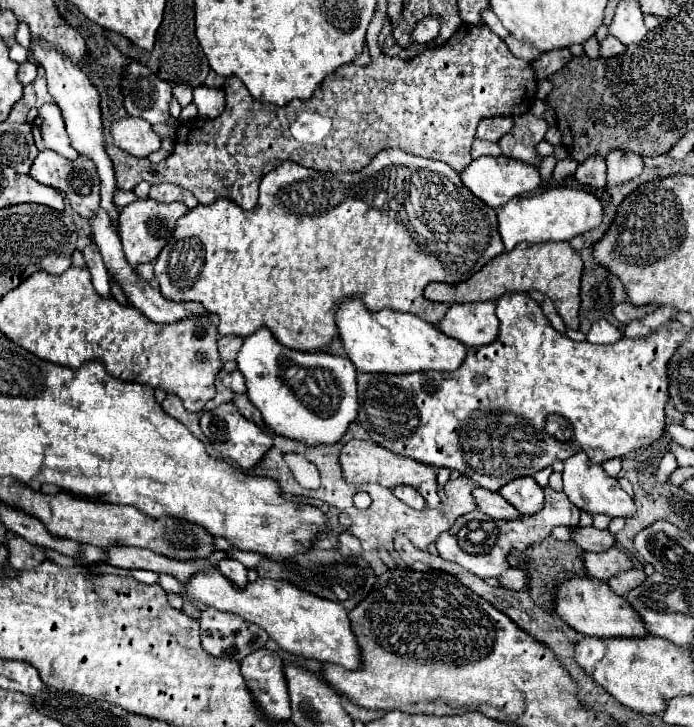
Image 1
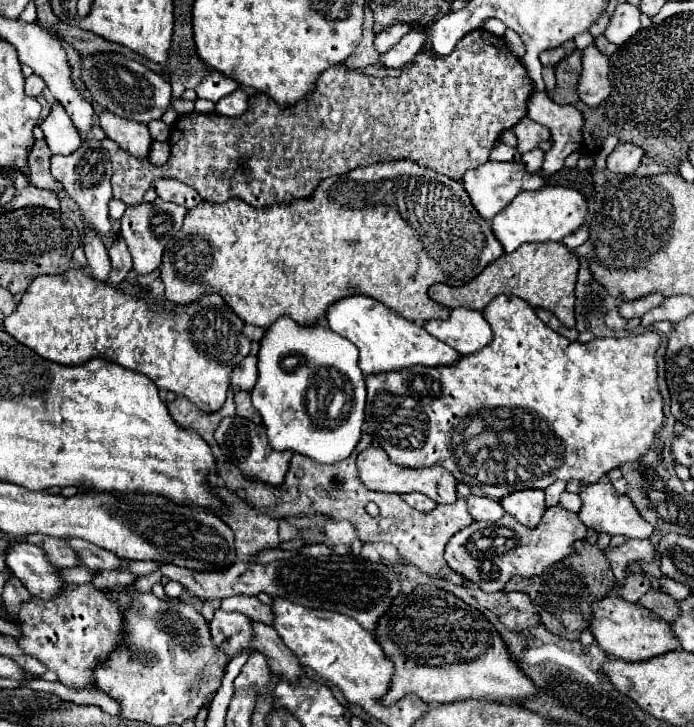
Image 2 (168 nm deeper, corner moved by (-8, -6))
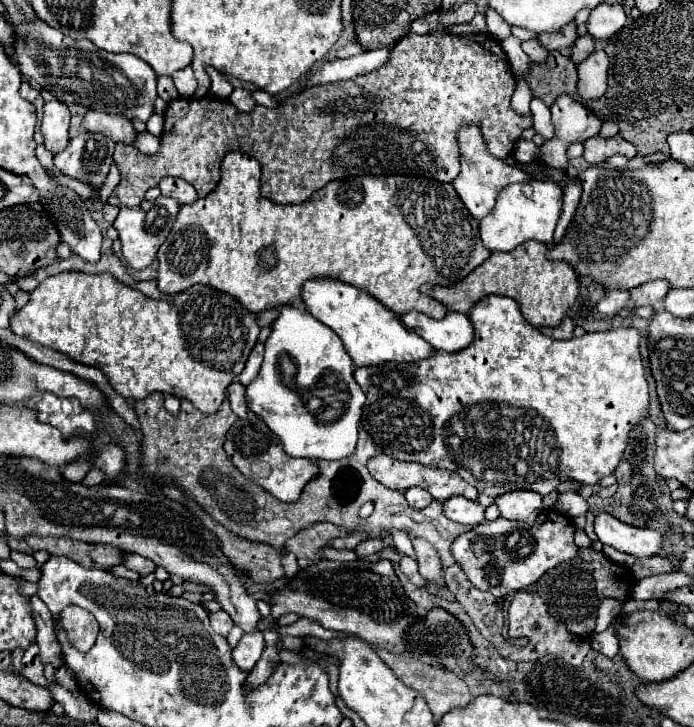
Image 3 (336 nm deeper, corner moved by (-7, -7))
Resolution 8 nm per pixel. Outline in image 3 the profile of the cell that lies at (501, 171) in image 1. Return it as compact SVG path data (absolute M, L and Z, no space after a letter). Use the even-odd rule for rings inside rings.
M467 126L461 128L463 138L461 142L461 174L453 180L453 186L459 194L459 198L463 200L463 204L467 206L467 210L471 212L471 216L475 220L485 218L497 202L497 196L501 194L501 190L513 182L529 182L529 174L523 172L517 166L509 166L503 160L491 156L487 150L483 150L483 146L479 146L479 128L475 126Z

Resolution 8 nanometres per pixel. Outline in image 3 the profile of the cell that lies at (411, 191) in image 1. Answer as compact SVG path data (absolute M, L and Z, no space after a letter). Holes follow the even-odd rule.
M239 150L229 152L223 158L221 182L217 184L217 188L209 196L195 200L191 206L181 206L181 210L177 214L177 220L175 220L167 240L161 244L161 248L157 252L157 260L159 260L157 284L159 284L159 290L163 294L171 294L173 296L173 294L179 294L179 292L191 288L193 284L207 284L207 286L211 286L215 290L227 292L229 296L237 298L243 304L245 310L249 310L253 314L261 314L265 310L287 306L287 304L293 304L295 300L301 300L301 290L303 290L303 284L307 280L313 280L313 278L335 278L335 280L341 280L345 284L351 284L351 286L357 286L357 288L369 292L373 298L377 298L381 304L385 304L389 310L393 310L399 316L403 316L407 312L423 312L423 314L427 314L431 318L443 318L447 314L447 308L441 302L437 302L437 300L429 298L429 296L423 296L419 292L419 286L423 282L435 282L439 286L457 284L459 280L463 280L469 272L473 272L477 266L481 266L491 256L491 252L481 242L479 222L461 204L461 198L457 196L457 192L455 192L455 188L451 184L443 184L439 180L423 178L423 176L397 176L397 174L395 176L393 174L387 174L387 176L357 176L357 178L347 178L347 180L331 180L325 188L317 190L303 204L285 204L285 206L281 206L281 204L273 204L273 202L269 202L269 200L265 200L261 196L260 179L261 166L255 158L251 158L249 154L239 152Z

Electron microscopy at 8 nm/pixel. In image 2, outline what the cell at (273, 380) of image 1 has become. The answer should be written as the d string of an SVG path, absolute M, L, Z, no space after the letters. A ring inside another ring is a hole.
M286 315L276 319L262 339L258 381L250 393L276 451L302 453L318 463L338 463L360 441L366 383L358 367L358 349L326 325L296 325Z

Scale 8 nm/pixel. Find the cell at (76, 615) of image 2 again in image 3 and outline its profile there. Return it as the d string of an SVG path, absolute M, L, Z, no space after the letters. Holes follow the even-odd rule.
M67 606L59 614L57 620L53 618L53 624L55 624L55 630L57 628L65 630L69 644L73 648L77 648L79 652L91 650L95 644L95 638L99 634L99 624L97 624L95 616L81 606Z

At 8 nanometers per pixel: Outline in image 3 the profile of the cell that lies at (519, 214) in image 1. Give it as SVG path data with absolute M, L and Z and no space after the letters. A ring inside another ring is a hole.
M531 180L523 184L511 184L499 194L495 210L479 222L481 240L491 252L495 250L511 252L527 240L539 240L543 244L551 244L553 230L561 216L561 208L563 208L563 190L555 182Z

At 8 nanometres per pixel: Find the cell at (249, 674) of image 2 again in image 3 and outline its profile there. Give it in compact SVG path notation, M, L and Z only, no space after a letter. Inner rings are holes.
M257 632L255 636L243 634L243 638L239 640L237 648L233 650L233 660L235 660L235 664L237 664L243 672L249 672L249 670L257 664L257 660L261 658L263 648L265 648L265 642L263 642L261 632Z

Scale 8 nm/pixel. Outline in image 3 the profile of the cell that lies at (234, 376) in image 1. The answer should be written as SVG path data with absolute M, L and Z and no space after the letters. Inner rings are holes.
M259 342L259 344L255 344L255 348L251 350L249 360L247 360L243 372L239 374L239 382L241 382L243 386L247 386L247 384L257 376L259 368L261 368L261 362L263 362L263 344Z

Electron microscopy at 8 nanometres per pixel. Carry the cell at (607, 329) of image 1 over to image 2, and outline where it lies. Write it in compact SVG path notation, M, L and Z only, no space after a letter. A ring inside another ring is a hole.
M618 309L608 311L608 315L604 315L604 323L606 323L608 329L614 329L614 331L624 329L624 325L626 325L626 321L624 321L624 317L618 313Z

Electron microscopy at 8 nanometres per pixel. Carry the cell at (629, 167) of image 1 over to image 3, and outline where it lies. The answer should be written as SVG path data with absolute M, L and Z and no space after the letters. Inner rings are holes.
M593 136L591 140L585 140L583 146L585 146L583 158L585 158L589 164L593 164L593 166L607 162L607 158L611 158L611 156L615 156L615 154L623 154L623 156L627 156L627 158L635 158L635 156L637 156L635 146L629 144L627 140L623 140L621 136L613 136L613 138Z

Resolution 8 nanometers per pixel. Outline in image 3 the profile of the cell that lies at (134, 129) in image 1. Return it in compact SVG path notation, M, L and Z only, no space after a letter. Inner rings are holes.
M87 110L83 118L83 128L89 132L99 132L113 142L123 142L123 144L135 144L137 132L133 124L125 116L111 116L107 112L97 112L97 110Z

